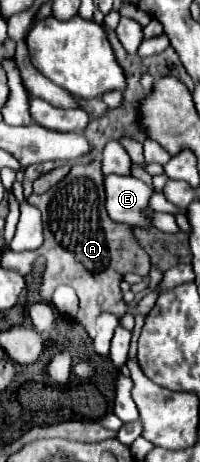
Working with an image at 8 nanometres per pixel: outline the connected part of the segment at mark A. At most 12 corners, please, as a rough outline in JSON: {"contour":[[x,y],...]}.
{"contour":[[96,160],[34,182],[46,254],[40,296],[72,286],[76,322],[128,304],[124,274],[150,272],[128,226],[110,220]]}

